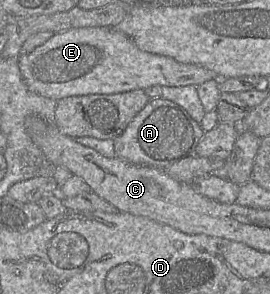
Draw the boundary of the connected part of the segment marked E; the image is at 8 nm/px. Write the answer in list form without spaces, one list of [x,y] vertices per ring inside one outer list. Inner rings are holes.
[[[113,27],[72,28],[56,33],[31,53],[20,55],[17,61],[28,89],[55,101],[69,96],[144,90],[154,85],[198,87],[217,77],[205,67],[142,51],[129,36]]]

